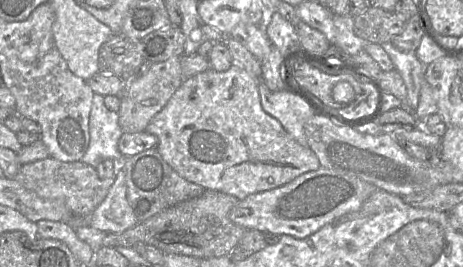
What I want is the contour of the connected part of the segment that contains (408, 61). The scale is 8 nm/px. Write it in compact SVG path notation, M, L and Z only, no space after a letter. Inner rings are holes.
M385 42L381 46L389 55L394 69L399 72L405 83L407 89L405 102L414 113L418 106L420 89L425 77L425 65L419 61L415 51L402 51L396 48L392 42Z

